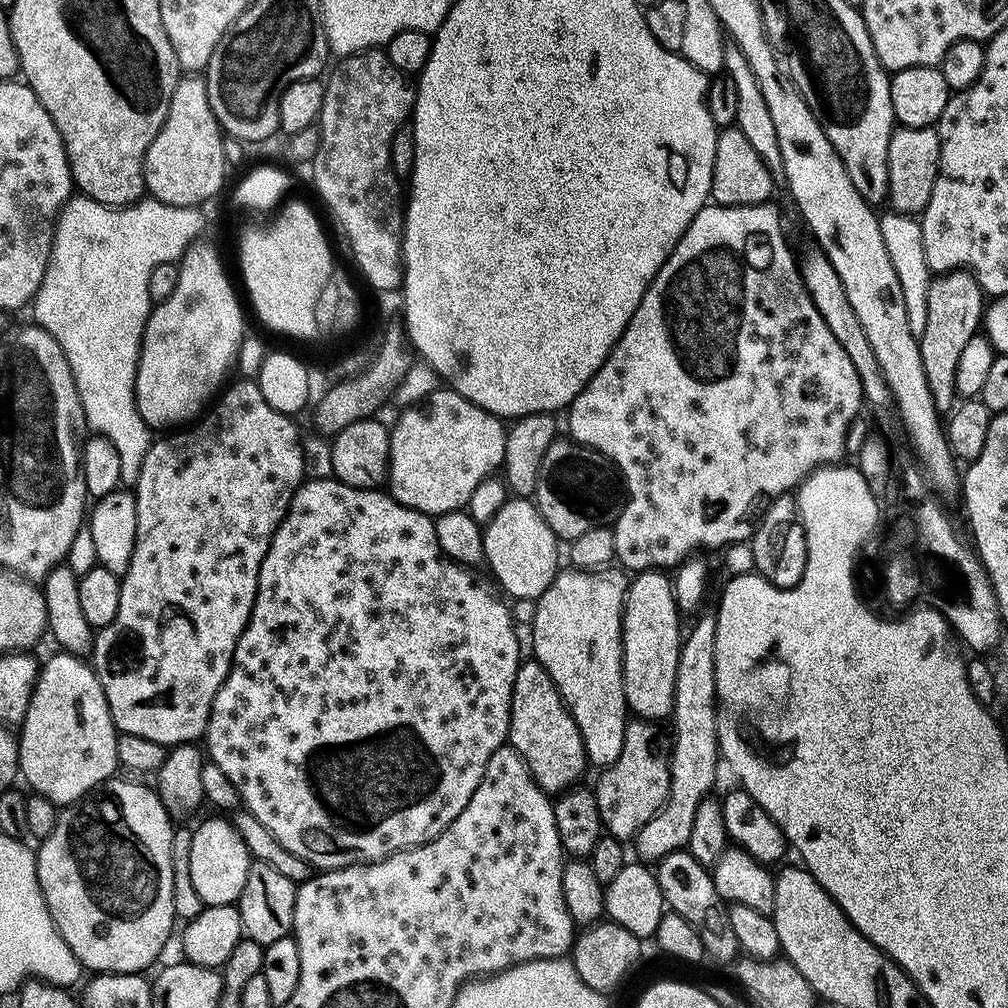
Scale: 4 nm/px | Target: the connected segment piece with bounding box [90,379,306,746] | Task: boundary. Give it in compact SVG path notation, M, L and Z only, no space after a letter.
M255 379L240 380L237 384L230 384L223 389L219 399L211 405L212 413L210 413L210 408L203 419L193 423L187 430L173 431L171 434L165 435L168 436L165 440L157 439L149 446L138 478L134 482L136 505L138 506L138 530L130 566L120 581L118 614L114 618L114 622L110 622L110 626L99 629L95 633L90 653L91 663L96 669L96 677L99 678L102 690L106 694L106 702L110 706L110 714L117 729L121 733L137 735L140 738L167 746L191 744L199 741L207 733L210 710L214 706L214 694L218 694L222 682L228 679L236 643L244 633L244 627L248 625L248 619L256 601L256 594L260 590L260 567L266 558L266 550L270 546L278 526L286 518L294 494L306 479L304 444L300 441L299 426L292 421L295 419L287 412L274 410L274 406L270 406L270 402L266 402L266 398L262 398L262 390Z

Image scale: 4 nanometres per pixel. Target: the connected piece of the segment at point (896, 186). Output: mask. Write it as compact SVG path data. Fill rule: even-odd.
M903 126L897 127L893 131L890 138L890 146L888 147L888 198L887 203L890 205L891 211L901 212L907 216L916 216L923 213L924 208L930 202L930 194L934 194L934 182L940 173L940 133L935 127L929 126L926 128L905 128Z

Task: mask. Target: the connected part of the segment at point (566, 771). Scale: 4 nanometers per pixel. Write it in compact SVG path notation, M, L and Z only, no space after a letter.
M534 658L525 659L514 678L507 743L524 759L536 785L549 794L567 792L586 769L582 734L550 674Z

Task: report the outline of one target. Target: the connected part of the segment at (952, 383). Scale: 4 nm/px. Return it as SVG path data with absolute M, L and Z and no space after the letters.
M967 270L940 274L929 283L926 298L926 330L918 333L922 370L926 370L926 382L934 394L936 407L948 410L957 403L956 375L958 358L966 350L966 342L978 334L986 307L986 297L976 277Z

